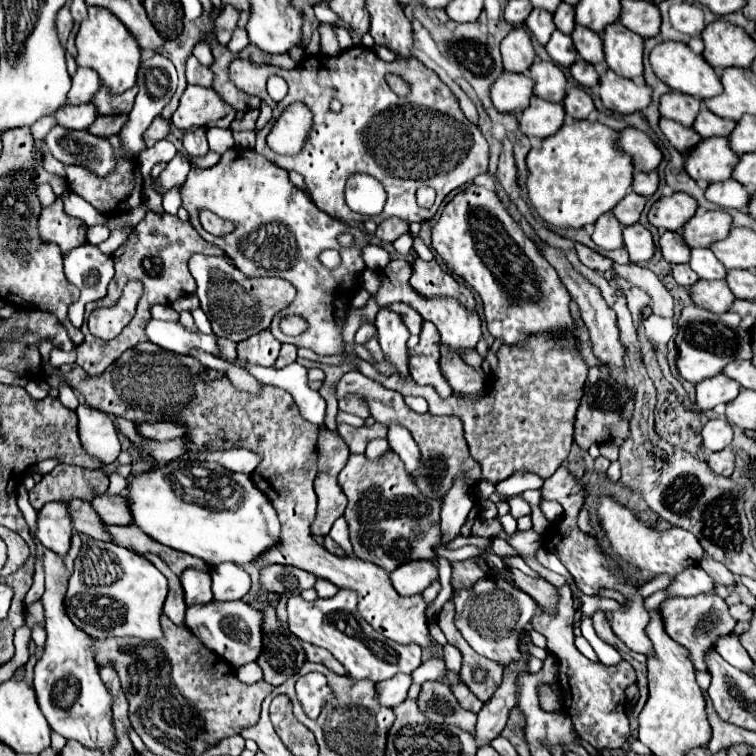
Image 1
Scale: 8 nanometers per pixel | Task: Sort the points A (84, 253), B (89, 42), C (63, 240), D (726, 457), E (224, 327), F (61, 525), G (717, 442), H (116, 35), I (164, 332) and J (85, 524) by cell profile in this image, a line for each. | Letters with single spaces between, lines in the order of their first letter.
A
B H
C
D
E
F
G
I
J

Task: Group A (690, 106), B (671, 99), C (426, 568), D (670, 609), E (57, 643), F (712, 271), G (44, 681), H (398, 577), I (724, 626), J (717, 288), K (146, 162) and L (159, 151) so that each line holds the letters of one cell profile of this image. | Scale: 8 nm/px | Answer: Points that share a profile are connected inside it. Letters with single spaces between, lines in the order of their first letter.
A B
C H
D I
E G
F
J
K L

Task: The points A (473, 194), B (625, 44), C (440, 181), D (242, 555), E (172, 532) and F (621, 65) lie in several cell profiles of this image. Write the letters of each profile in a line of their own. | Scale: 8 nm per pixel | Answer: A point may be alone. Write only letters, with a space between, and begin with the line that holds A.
A
B F
C
D E

